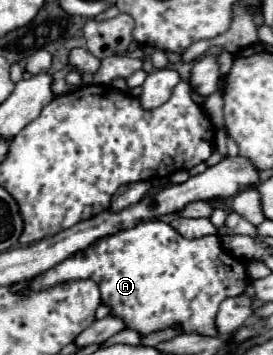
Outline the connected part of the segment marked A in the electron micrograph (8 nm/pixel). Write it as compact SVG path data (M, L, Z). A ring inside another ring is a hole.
M146 220L130 230L122 230L114 236L106 236L106 240L98 240L98 244L76 252L74 256L70 256L70 260L64 260L50 272L44 272L42 276L30 280L30 288L44 290L78 278L94 280L100 286L102 302L112 306L112 314L122 316L122 320L126 320L126 328L134 328L142 336L174 324L182 324L184 332L206 332L206 336L218 336L218 332L214 332L214 316L220 302L244 294L248 284L246 262L236 262L236 258L226 254L220 246L218 236L202 236L190 240L180 236L170 224L160 220Z

